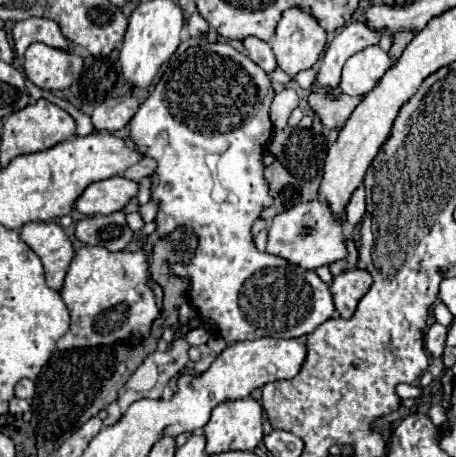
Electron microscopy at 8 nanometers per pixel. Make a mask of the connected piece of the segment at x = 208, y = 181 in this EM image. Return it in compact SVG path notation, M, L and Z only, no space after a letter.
M216 42L216 44L202 44L202 46L194 46L188 48L186 52L182 52L180 56L170 60L168 70L162 74L160 82L156 84L154 92L140 104L138 112L134 114L134 118L130 120L130 128L132 128L132 140L136 144L136 148L150 158L158 160L158 170L156 174L152 174L152 200L160 202L160 210L156 216L158 222L158 236L162 238L164 234L170 234L176 226L190 226L196 236L200 238L200 246L192 258L192 262L188 266L172 266L174 274L184 274L190 278L192 282L192 290L190 290L190 300L194 304L194 308L200 312L200 316L210 324L212 332L216 336L222 336L226 342L238 342L238 340L256 340L256 338L302 338L306 334L310 334L312 330L316 330L322 322L326 322L328 318L332 318L334 314L334 302L332 302L332 294L326 282L322 282L318 278L318 274L314 270L304 270L300 266L292 266L290 262L284 262L284 258L276 258L272 254L266 252L258 252L254 242L252 242L252 234L250 228L254 224L254 220L258 220L260 212L272 204L272 198L268 194L268 184L264 182L264 164L262 164L262 154L268 146L270 134L272 134L272 122L268 116L270 110L270 102L274 98L274 90L270 84L268 74L256 64L252 62L246 54L238 52L236 48L232 48L228 42Z

